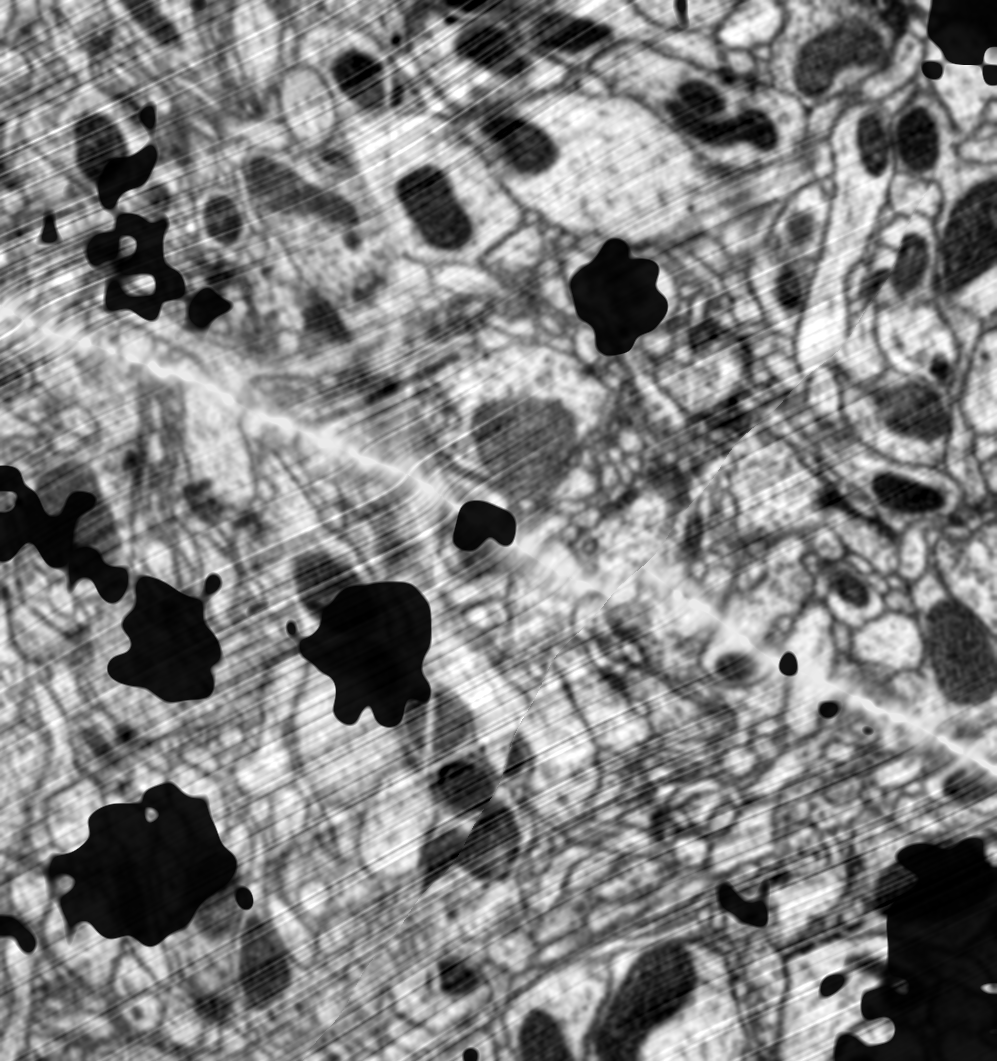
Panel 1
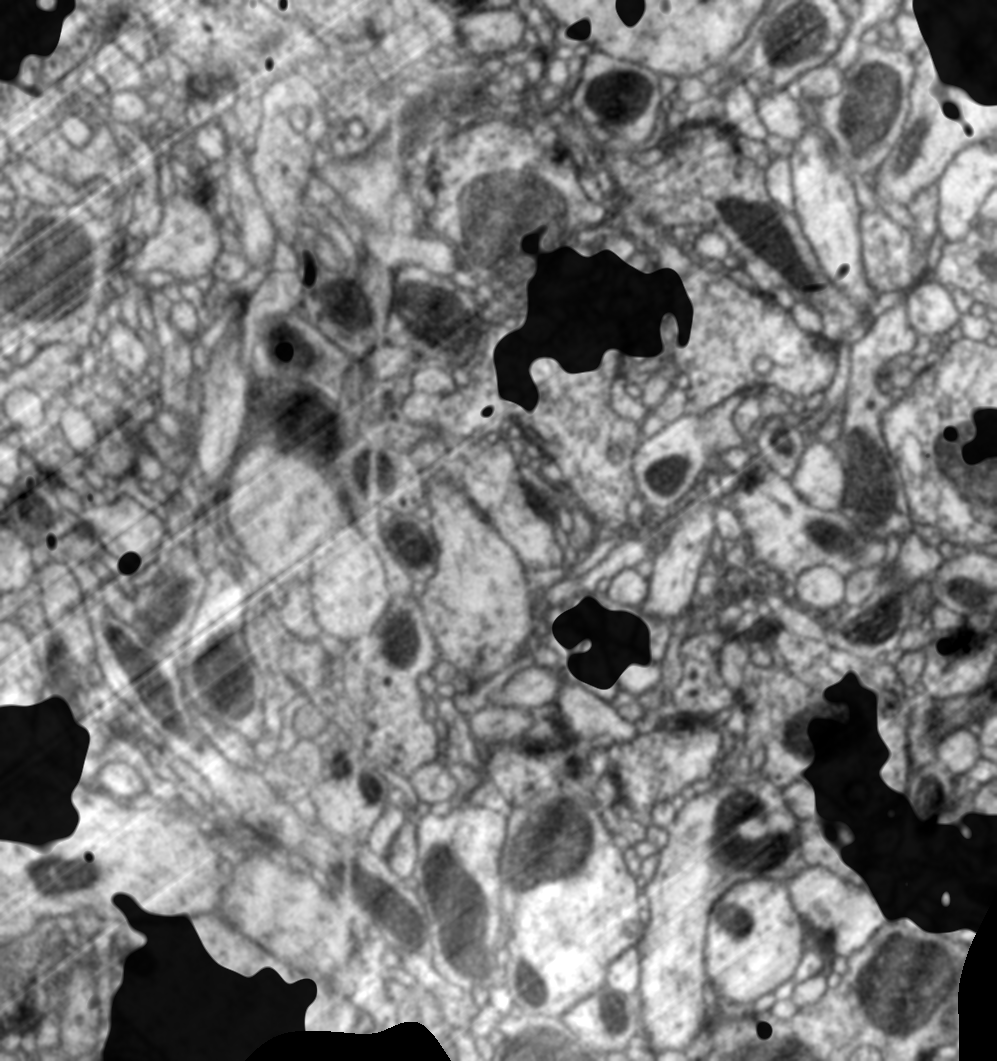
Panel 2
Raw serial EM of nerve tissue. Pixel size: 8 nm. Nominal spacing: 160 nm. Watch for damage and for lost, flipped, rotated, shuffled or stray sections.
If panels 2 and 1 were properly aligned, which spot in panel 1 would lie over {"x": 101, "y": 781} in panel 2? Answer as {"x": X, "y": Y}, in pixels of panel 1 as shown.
{"x": 182, "y": 1038}

